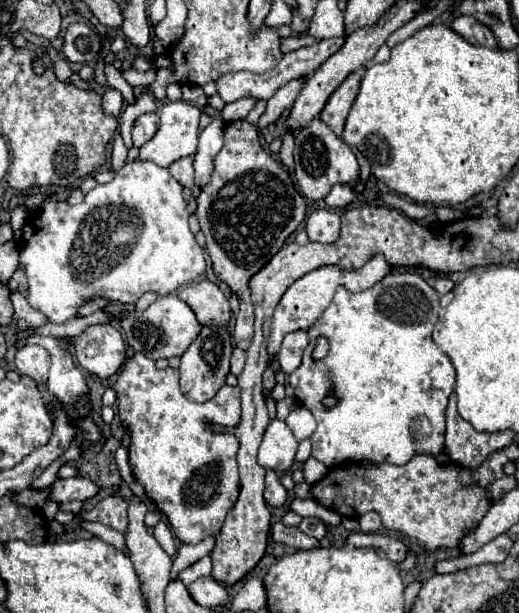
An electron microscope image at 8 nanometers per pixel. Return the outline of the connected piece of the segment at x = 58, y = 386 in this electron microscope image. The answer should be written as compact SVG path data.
M32 335L32 337L24 337L24 339L16 341L18 347L22 347L24 343L38 343L50 351L52 365L50 365L50 373L48 373L48 391L62 405L72 405L72 403L76 403L78 395L90 393L90 389L86 385L86 375L74 365L66 339Z

